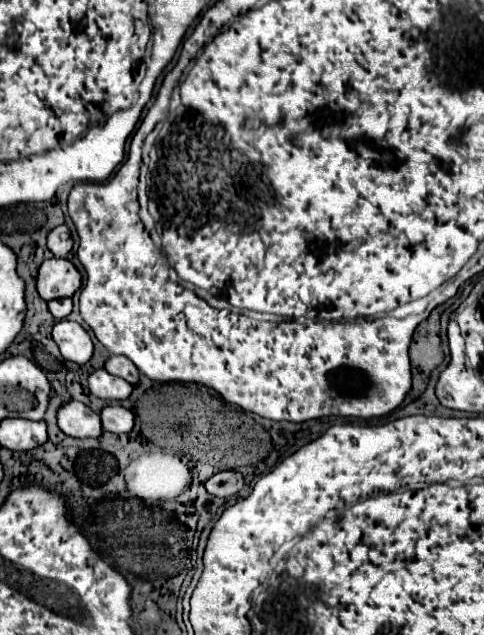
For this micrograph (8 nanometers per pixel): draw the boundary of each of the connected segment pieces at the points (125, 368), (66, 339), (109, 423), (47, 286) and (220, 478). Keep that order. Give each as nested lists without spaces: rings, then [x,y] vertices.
[[[112,354],[112,356],[106,360],[104,368],[106,368],[110,374],[120,376],[120,378],[124,378],[124,380],[130,382],[130,384],[136,384],[136,382],[138,382],[138,370],[136,370],[136,366],[134,366],[132,362],[128,362],[128,358],[124,358],[124,356],[114,356],[114,354]]]
[[[60,320],[52,328],[52,338],[58,344],[62,356],[76,364],[86,364],[92,358],[92,338],[90,334],[72,320]]]
[[[120,404],[104,406],[100,412],[100,418],[102,418],[104,430],[116,432],[116,434],[128,434],[134,426],[134,414]]]
[[[66,258],[44,260],[38,270],[36,288],[38,294],[48,302],[56,298],[70,298],[80,288],[80,272]]]
[[[218,472],[214,474],[208,482],[206,482],[206,490],[212,494],[212,496],[218,496],[218,498],[228,498],[228,496],[234,496],[240,488],[244,486],[244,478],[238,474],[238,472]]]

